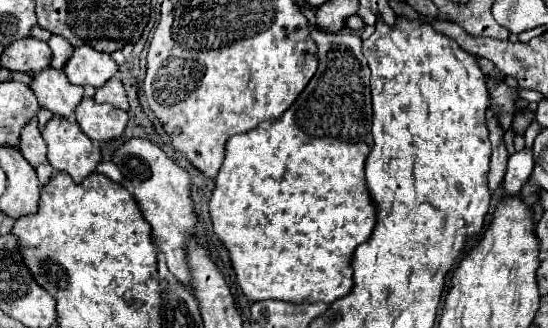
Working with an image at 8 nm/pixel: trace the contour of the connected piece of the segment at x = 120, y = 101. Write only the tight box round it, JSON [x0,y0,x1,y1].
[94,76,128,110]

